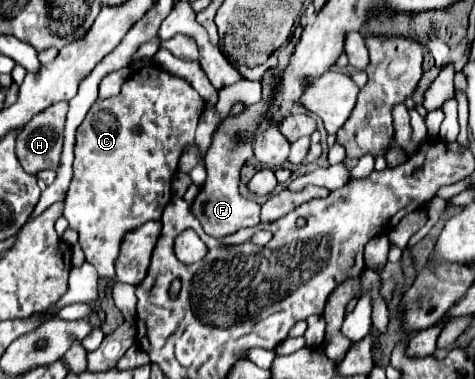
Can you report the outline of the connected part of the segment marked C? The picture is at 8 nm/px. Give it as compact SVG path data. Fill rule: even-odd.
M150 65L132 73L116 97L98 99L94 107L90 107L86 119L76 131L74 177L64 199L64 217L68 219L70 227L78 231L78 243L86 255L86 261L94 265L100 277L114 279L114 263L120 257L122 237L146 221L158 221L162 217L164 207L172 199L170 183L178 171L180 153L188 143L194 141L202 111L204 101L198 91L186 83L186 79L162 71L158 65Z

